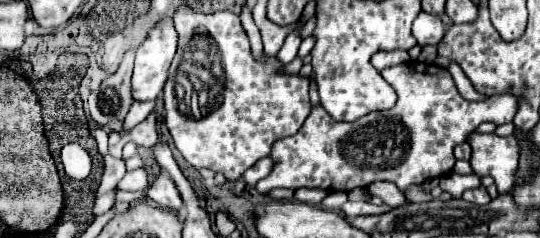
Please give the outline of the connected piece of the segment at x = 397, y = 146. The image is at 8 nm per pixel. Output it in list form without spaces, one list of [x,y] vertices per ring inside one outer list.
[[[419,60],[385,68],[381,70],[381,74],[397,92],[397,104],[391,110],[369,112],[367,116],[361,116],[361,120],[355,122],[337,122],[325,112],[325,108],[313,106],[309,118],[295,136],[281,138],[277,140],[277,144],[273,144],[271,156],[273,160],[277,160],[277,164],[273,172],[257,184],[259,194],[267,196],[273,188],[323,188],[333,192],[349,192],[353,188],[367,188],[377,180],[393,182],[401,192],[405,192],[413,184],[423,184],[425,180],[449,174],[455,164],[453,148],[465,142],[465,136],[471,130],[477,130],[477,126],[483,122],[495,122],[497,126],[511,122],[519,108],[519,96],[511,92],[491,96],[485,102],[469,102],[459,94],[449,70]]]

